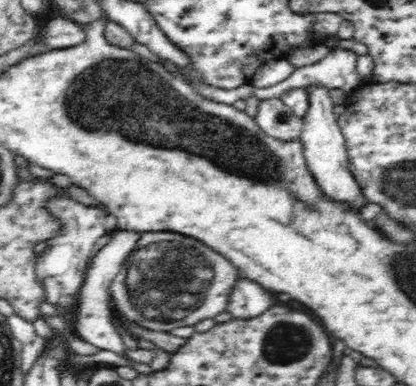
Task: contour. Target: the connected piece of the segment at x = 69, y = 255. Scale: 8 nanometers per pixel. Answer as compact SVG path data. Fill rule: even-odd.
M67 194L57 195L51 200L46 204L46 209L53 218L59 220L59 235L45 241L48 248L41 255L37 255L35 274L37 274L37 280L43 282L45 301L62 310L67 303L75 304L90 263L89 256L95 251L97 239L107 233L106 210L86 207Z

